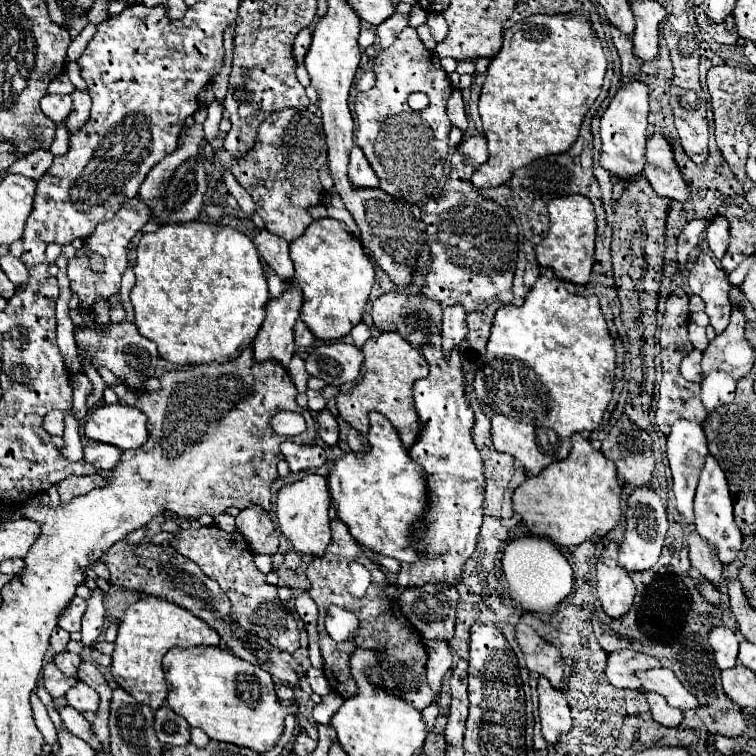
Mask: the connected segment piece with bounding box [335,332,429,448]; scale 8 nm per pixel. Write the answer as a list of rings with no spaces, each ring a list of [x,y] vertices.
[[[381,332],[377,338],[369,338],[363,348],[363,364],[359,372],[359,380],[347,382],[339,386],[339,392],[335,396],[337,410],[345,422],[349,422],[357,432],[367,434],[369,430],[369,418],[367,414],[371,410],[381,412],[389,418],[389,422],[399,432],[399,438],[405,448],[409,448],[419,430],[419,420],[415,414],[413,398],[411,398],[411,386],[415,380],[425,378],[429,374],[429,364],[421,356],[417,348],[413,348],[407,340],[403,340],[397,332]]]

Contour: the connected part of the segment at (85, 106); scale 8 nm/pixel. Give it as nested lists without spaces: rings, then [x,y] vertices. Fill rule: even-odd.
[[[75,88],[71,92],[71,100],[73,100],[73,108],[71,108],[71,114],[65,120],[69,132],[83,126],[89,120],[89,110],[91,110],[91,96],[89,96],[87,90],[77,90]]]

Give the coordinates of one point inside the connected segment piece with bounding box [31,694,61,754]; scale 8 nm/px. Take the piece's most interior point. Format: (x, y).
(44, 723)

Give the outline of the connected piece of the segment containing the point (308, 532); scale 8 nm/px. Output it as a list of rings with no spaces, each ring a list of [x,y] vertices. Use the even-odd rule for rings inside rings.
[[[305,474],[301,480],[295,480],[291,484],[283,484],[277,492],[277,522],[281,532],[289,538],[293,548],[297,552],[305,552],[311,556],[321,556],[331,540],[329,530],[329,506],[331,498],[327,492],[327,480],[319,474]]]

